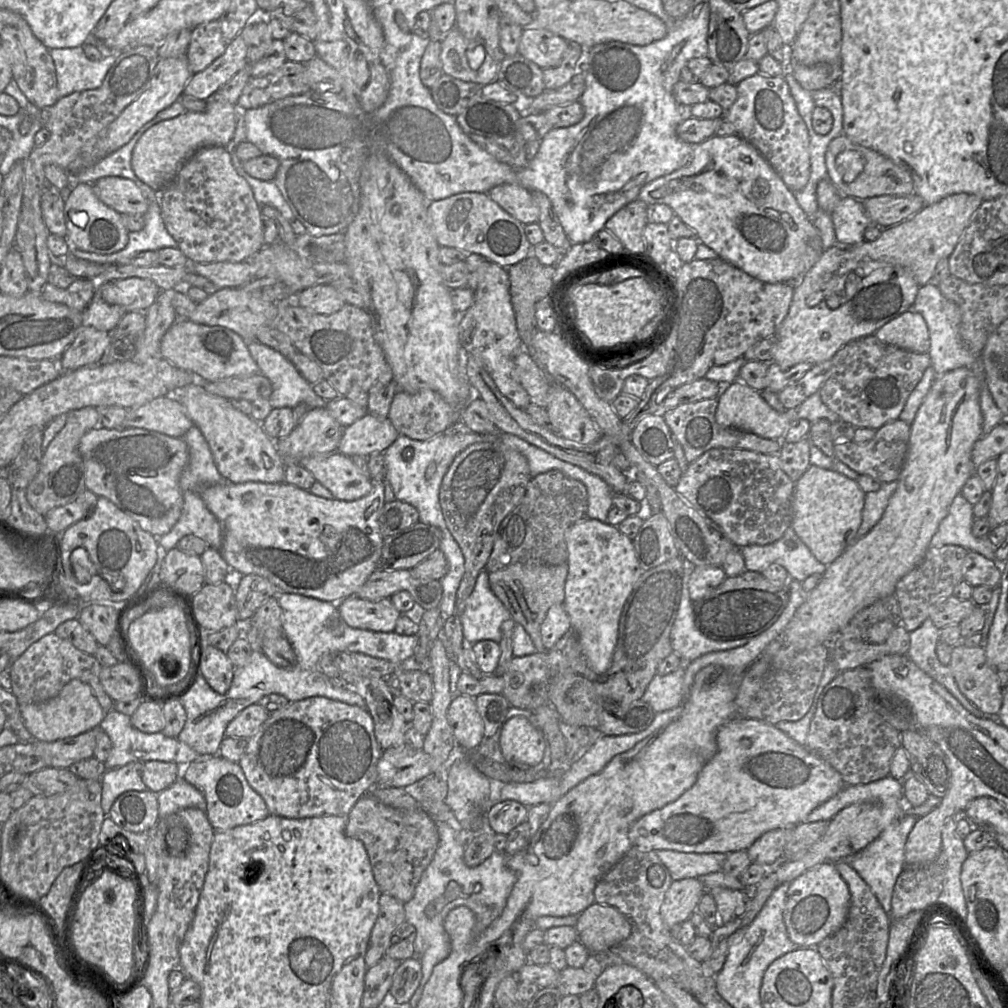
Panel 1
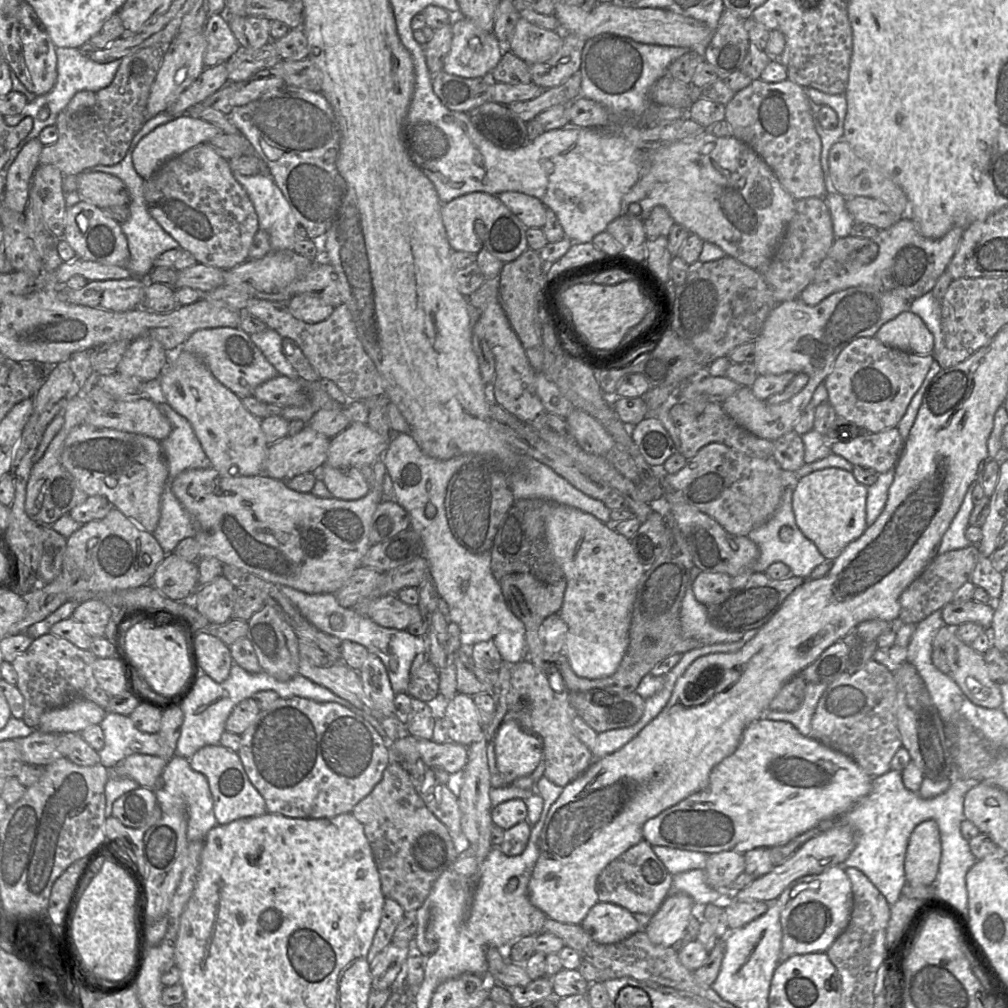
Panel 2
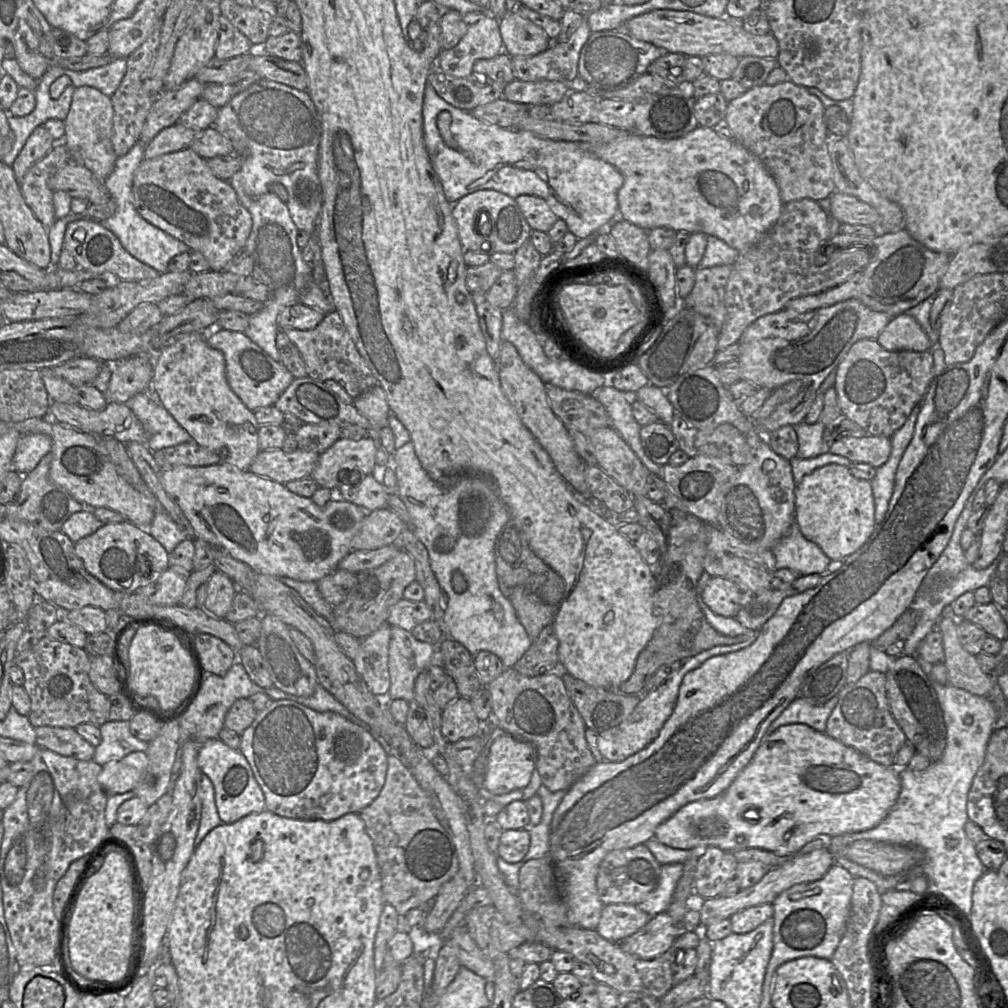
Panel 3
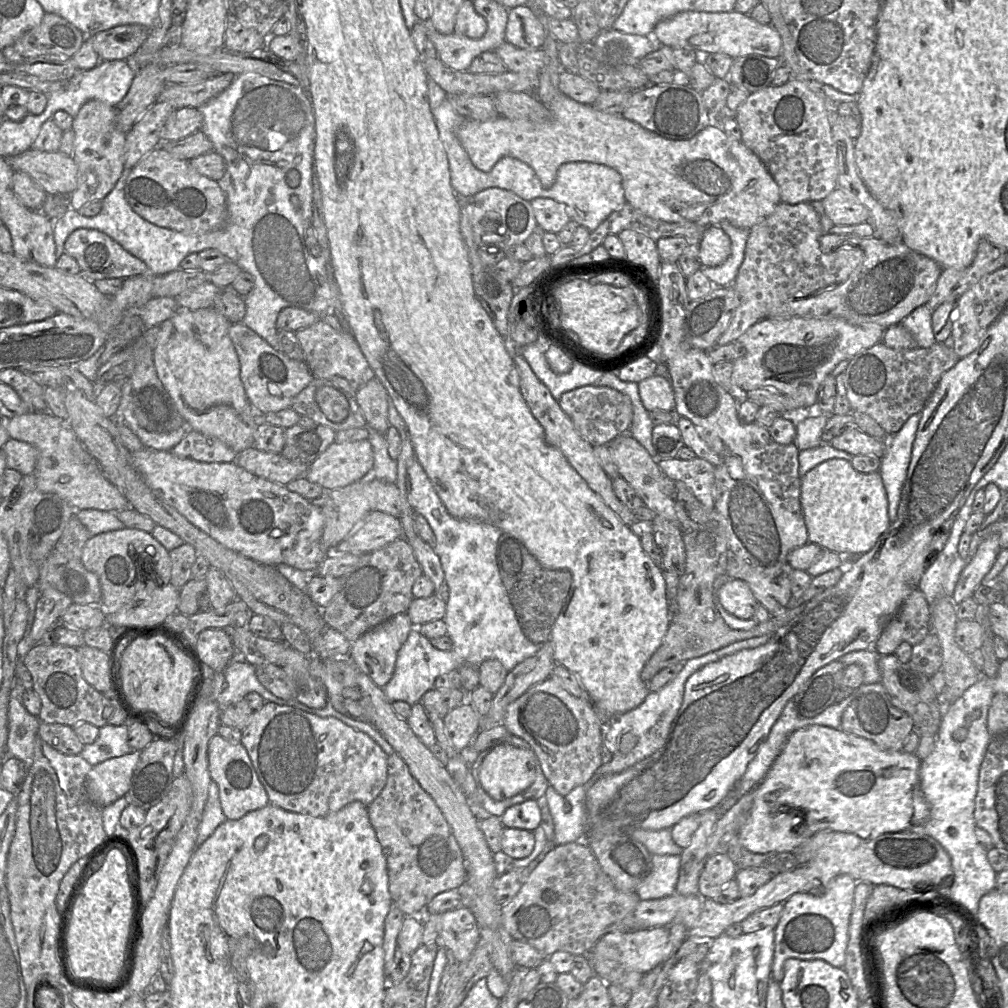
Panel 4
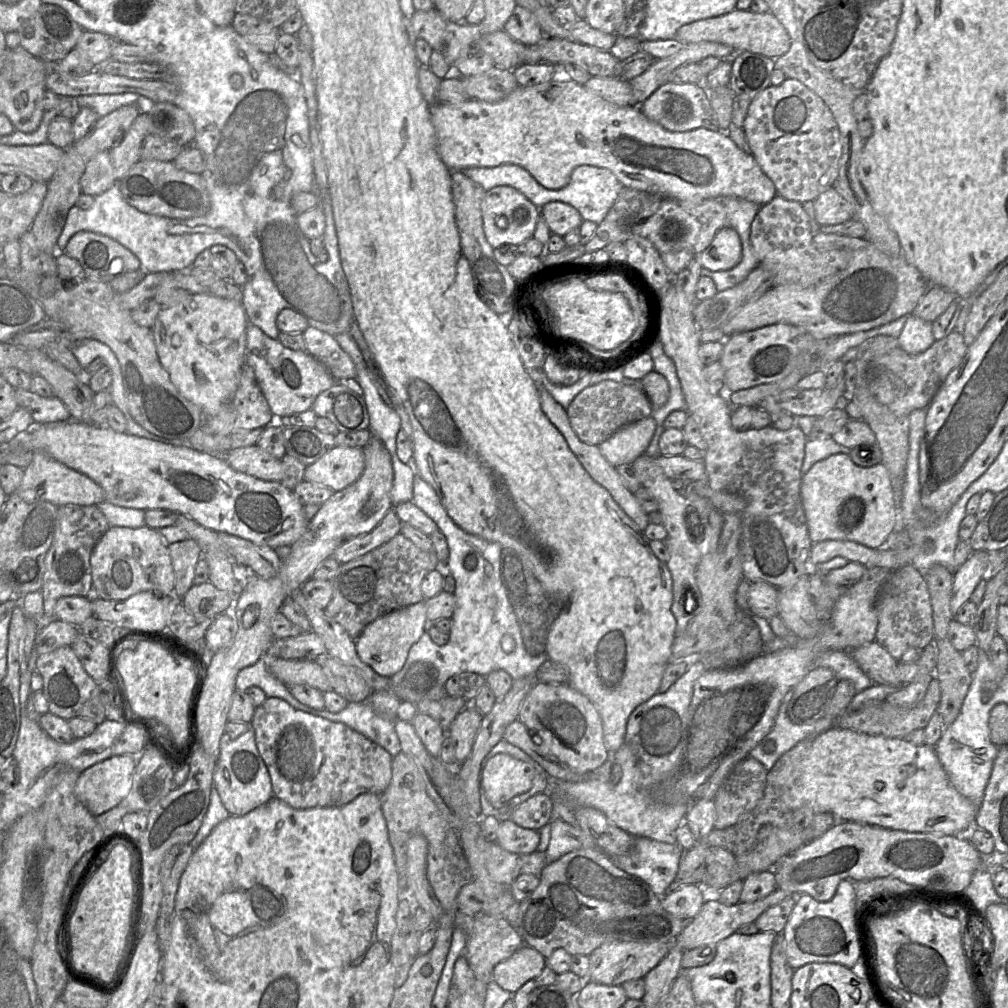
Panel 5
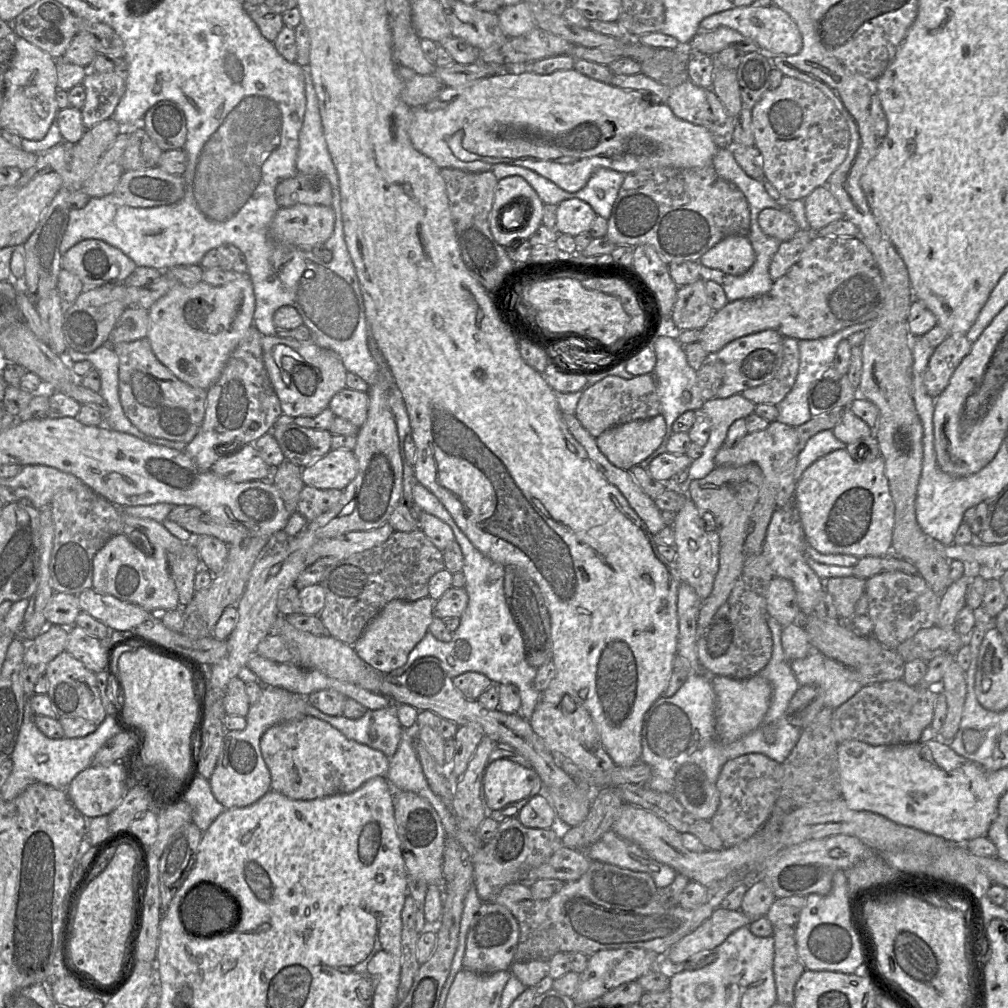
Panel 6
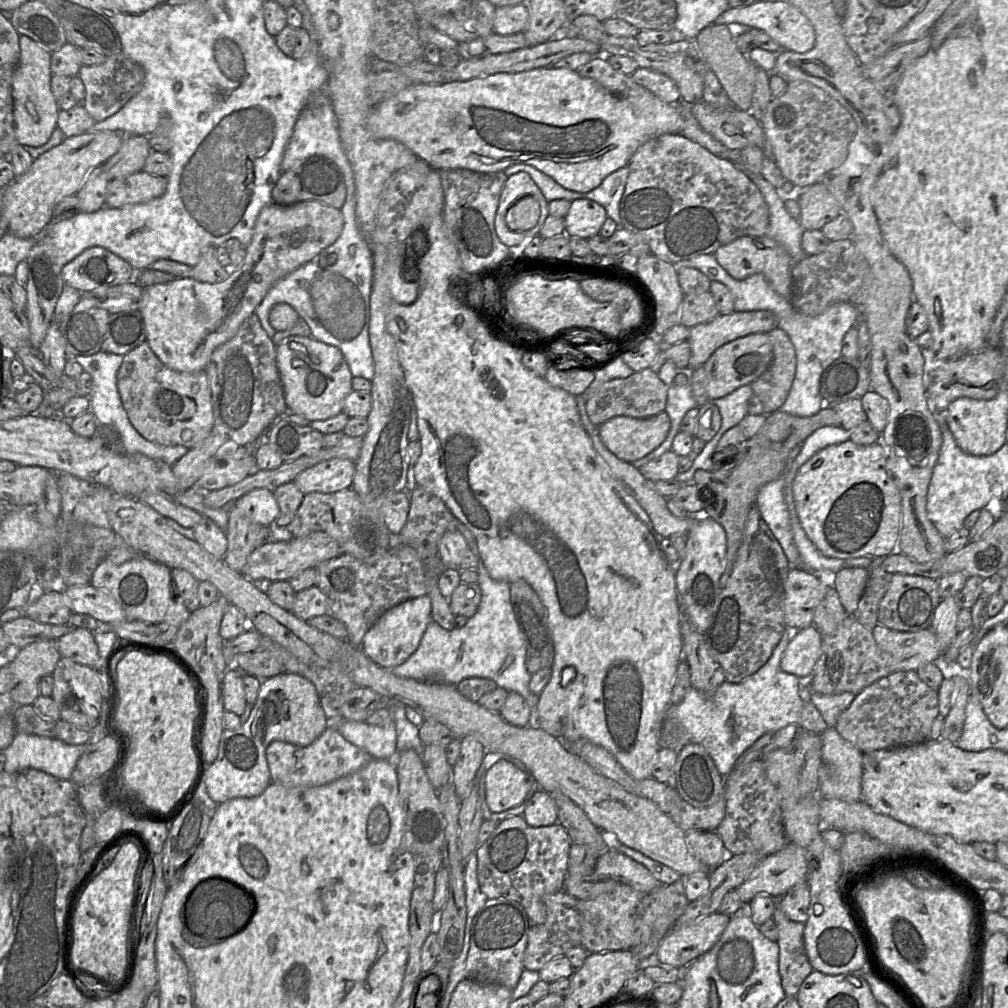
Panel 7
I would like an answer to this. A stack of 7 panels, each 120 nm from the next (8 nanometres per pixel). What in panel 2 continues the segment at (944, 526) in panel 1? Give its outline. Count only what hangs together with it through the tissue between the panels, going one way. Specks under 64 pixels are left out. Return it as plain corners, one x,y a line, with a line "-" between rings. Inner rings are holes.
980,475
979,478
968,487
957,514
942,537
938,554
943,554
951,550
962,549
972,545
965,536
965,530
969,525
970,514
975,506
972,494
975,485
978,483
980,483

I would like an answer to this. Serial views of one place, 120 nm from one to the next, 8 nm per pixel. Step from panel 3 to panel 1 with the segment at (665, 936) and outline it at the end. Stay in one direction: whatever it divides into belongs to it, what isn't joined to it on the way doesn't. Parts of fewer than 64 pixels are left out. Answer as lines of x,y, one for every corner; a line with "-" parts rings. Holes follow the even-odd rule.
698,878
673,881
668,888
660,914
664,926
670,929
688,920
697,910
702,896
709,892

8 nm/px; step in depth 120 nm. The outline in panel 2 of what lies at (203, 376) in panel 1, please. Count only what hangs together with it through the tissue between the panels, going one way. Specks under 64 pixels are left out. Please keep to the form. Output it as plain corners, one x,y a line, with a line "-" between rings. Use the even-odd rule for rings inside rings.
217,327
197,330
180,349
197,356
215,378
240,399
252,396
259,385
279,376
278,371
252,342
250,335
239,328

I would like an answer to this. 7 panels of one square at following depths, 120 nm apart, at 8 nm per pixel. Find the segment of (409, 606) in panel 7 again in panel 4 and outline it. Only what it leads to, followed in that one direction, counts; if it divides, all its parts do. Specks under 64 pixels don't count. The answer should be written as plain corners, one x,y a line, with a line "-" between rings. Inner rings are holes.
400,613
360,636
351,643
350,659
364,674
380,688
384,688
392,678
397,653
414,627
407,613

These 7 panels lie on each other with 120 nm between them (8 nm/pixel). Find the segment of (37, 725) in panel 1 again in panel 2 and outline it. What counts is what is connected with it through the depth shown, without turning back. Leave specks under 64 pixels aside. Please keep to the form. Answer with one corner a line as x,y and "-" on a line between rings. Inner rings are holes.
75,700
43,713
35,730
48,734
81,733
89,726
100,724
106,714
105,709
90,700

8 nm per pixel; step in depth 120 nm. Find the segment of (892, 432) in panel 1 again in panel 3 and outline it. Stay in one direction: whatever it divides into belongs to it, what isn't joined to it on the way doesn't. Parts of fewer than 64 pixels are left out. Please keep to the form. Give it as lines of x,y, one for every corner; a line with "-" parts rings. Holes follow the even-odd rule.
886,436
842,437
829,444
829,452
874,468
879,468
888,460
891,449
891,437

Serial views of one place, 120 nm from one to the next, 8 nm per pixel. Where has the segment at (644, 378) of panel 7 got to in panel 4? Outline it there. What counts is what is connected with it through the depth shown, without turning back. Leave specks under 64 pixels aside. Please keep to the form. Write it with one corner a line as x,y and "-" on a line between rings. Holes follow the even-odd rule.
588,385
564,393
558,401
571,419
576,431
591,445
608,445
621,434
627,434
633,420
630,398
610,387

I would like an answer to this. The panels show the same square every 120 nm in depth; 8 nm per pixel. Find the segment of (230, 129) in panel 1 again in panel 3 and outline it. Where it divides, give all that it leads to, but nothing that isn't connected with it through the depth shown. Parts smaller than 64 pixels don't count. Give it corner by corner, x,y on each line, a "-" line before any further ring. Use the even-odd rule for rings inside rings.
177,122
162,129
144,147
144,159
154,159
167,153
189,148
198,131

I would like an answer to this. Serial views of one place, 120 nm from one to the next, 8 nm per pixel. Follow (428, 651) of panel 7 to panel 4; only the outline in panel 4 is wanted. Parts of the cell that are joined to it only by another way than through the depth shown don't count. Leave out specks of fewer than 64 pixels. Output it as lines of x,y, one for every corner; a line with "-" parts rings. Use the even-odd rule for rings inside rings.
416,458
408,470
408,475
410,491
407,495
407,501
414,512
420,514
427,520
433,531
435,545
432,548
440,559
444,572
444,582
449,588
449,597
446,601
446,612
443,621
446,623
446,635
451,638
453,648
450,651
441,651
432,648
434,653
429,655
428,650
431,642
420,634
417,639
417,649
414,649
409,656
409,661
411,661
414,655
416,659
414,669
409,672
409,682
406,688
412,690
412,687
419,685
418,689
425,689
428,692
434,688
434,682
438,676
457,670
465,663
479,666
483,661
493,659
498,660
508,672
511,671
519,663
534,656
542,644
535,644
524,635
500,578
496,565
496,546
503,532
499,528
482,521
458,519
450,515

